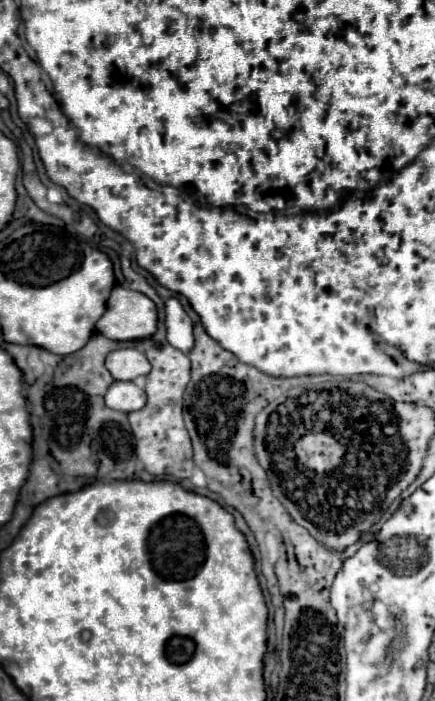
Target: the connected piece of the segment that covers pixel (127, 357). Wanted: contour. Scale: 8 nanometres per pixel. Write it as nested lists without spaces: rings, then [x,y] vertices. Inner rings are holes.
[[[136,347],[112,351],[106,359],[106,367],[112,373],[112,377],[118,381],[134,381],[136,377],[140,375],[146,377],[152,371],[152,365],[146,359],[146,353]]]

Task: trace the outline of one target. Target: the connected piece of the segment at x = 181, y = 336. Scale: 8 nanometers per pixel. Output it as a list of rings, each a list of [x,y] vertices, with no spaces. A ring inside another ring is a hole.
[[[178,299],[166,301],[166,329],[168,329],[168,343],[182,353],[188,353],[194,347],[194,333],[192,333],[192,319],[184,311]]]

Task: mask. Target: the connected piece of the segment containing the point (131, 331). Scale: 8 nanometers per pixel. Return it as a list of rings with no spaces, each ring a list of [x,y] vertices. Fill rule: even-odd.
[[[116,285],[110,293],[104,315],[96,323],[96,331],[114,341],[138,341],[156,333],[158,311],[154,301],[144,293]]]

